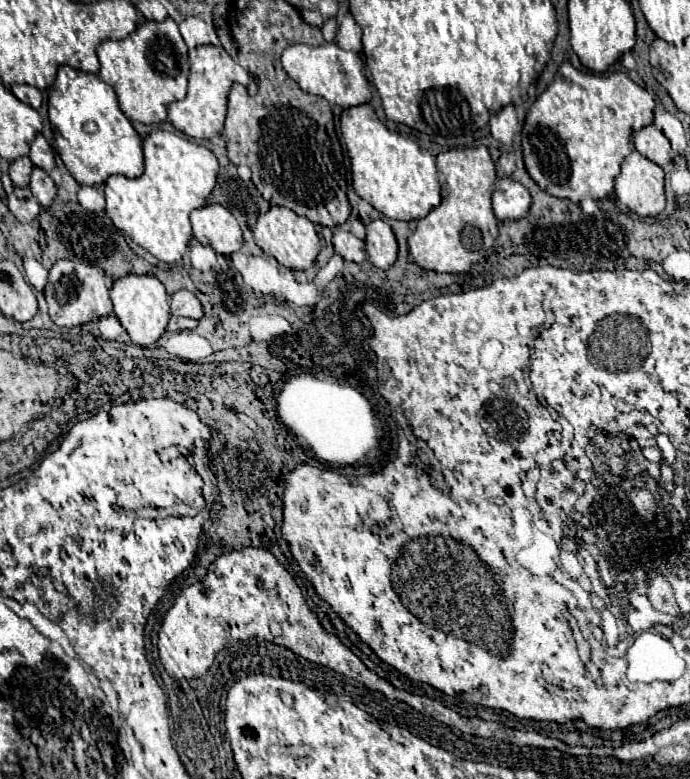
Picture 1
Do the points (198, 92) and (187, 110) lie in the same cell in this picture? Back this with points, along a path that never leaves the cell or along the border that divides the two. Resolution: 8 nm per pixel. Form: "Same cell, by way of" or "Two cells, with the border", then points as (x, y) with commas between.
Same cell, by way of (199, 103)

